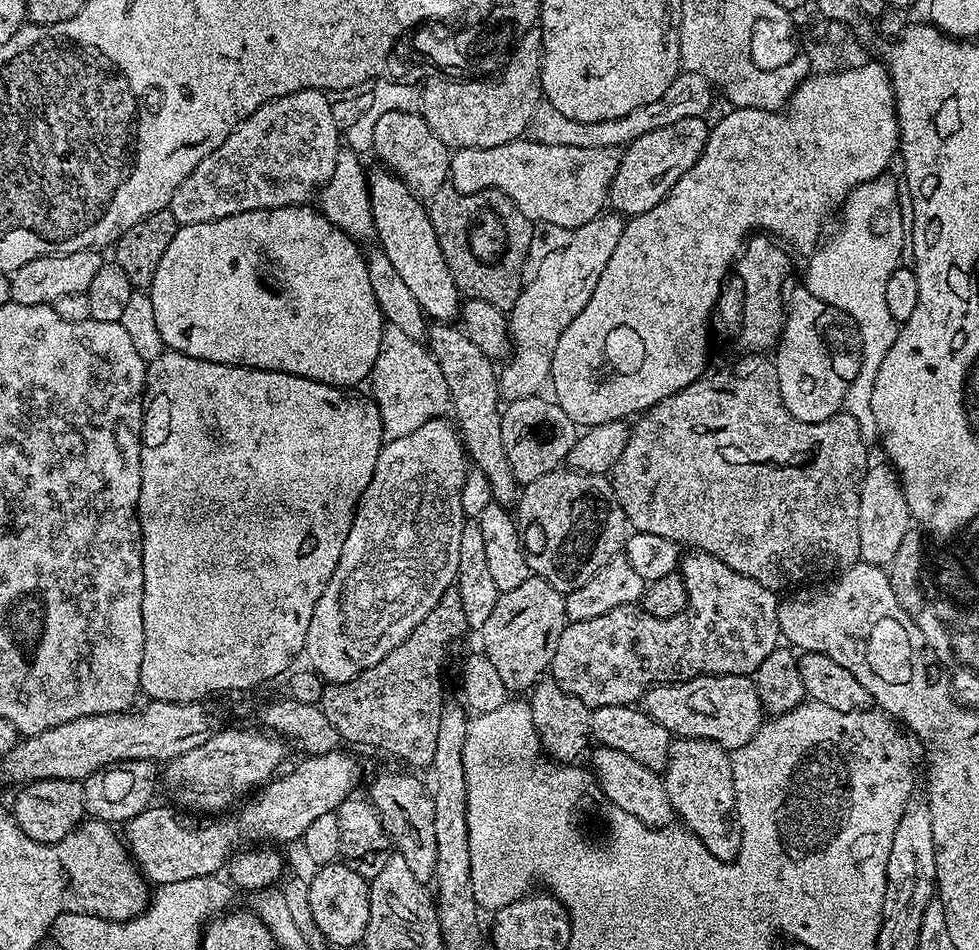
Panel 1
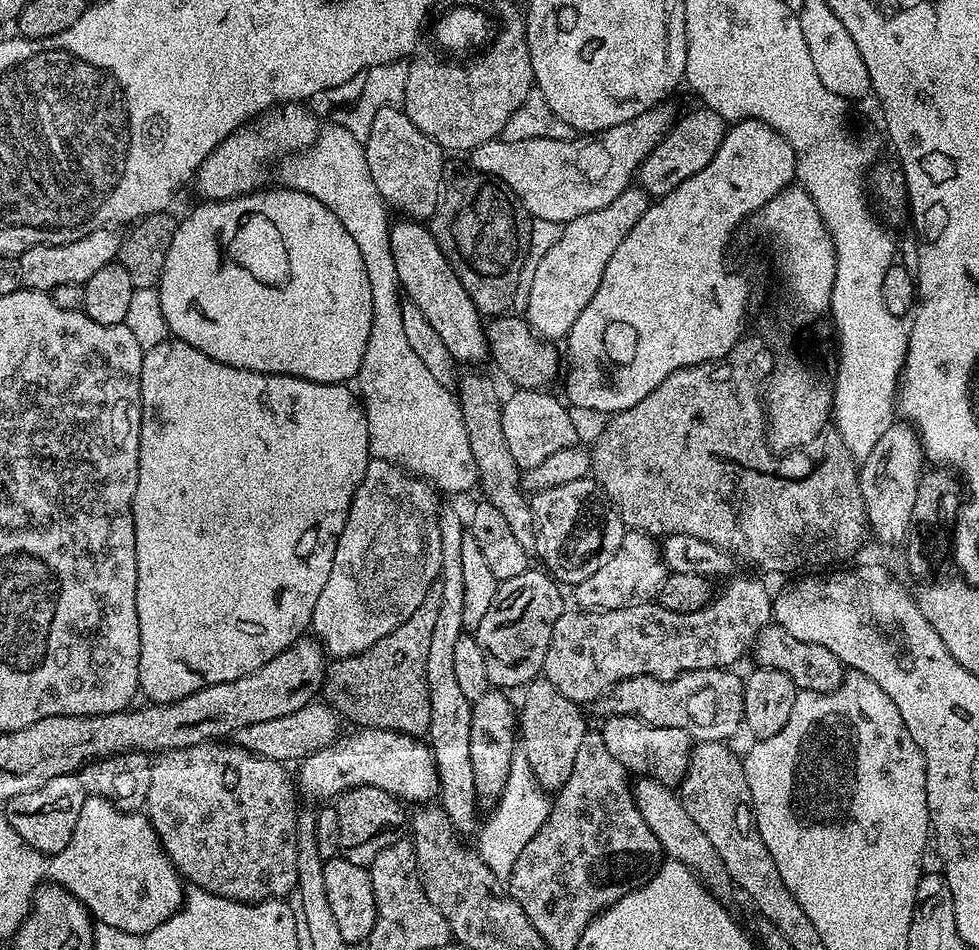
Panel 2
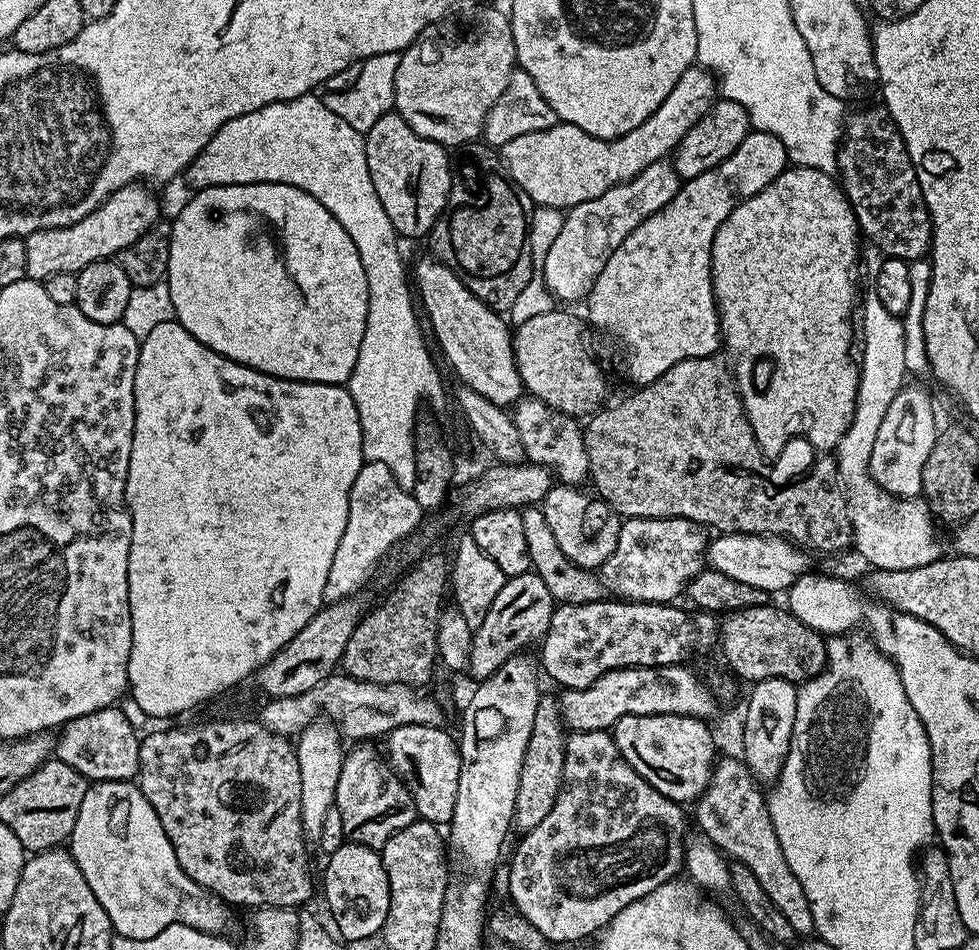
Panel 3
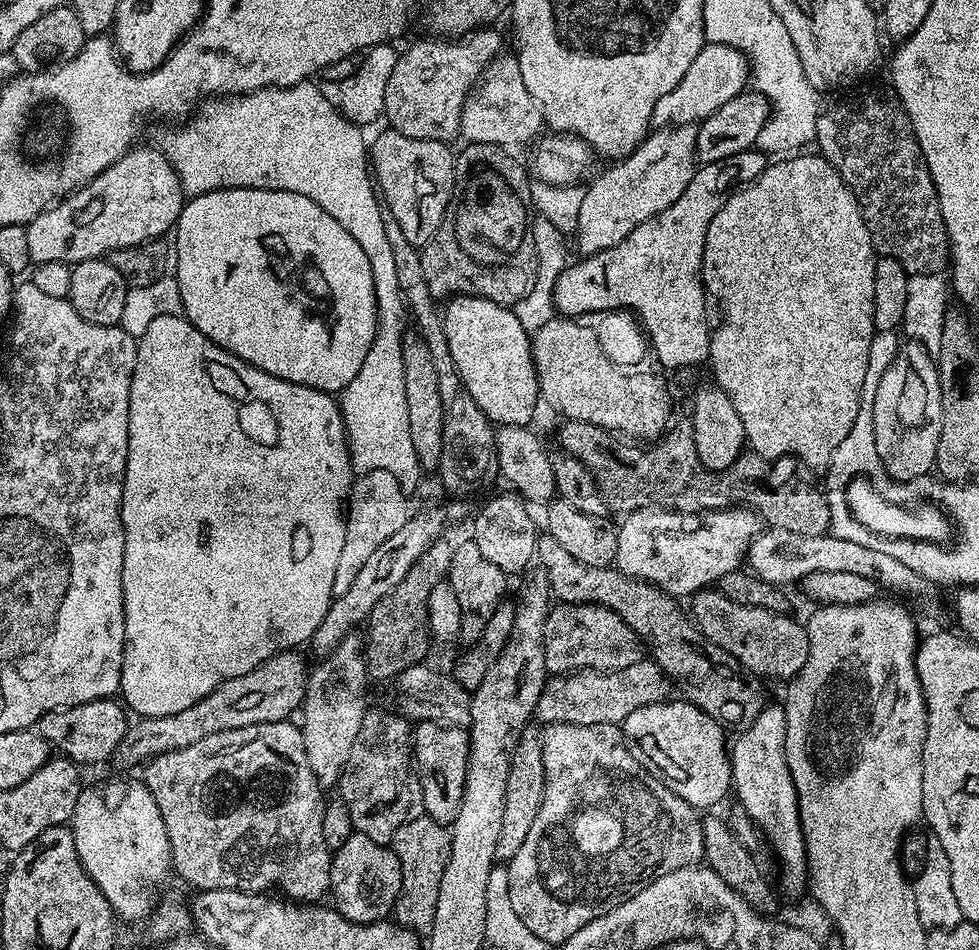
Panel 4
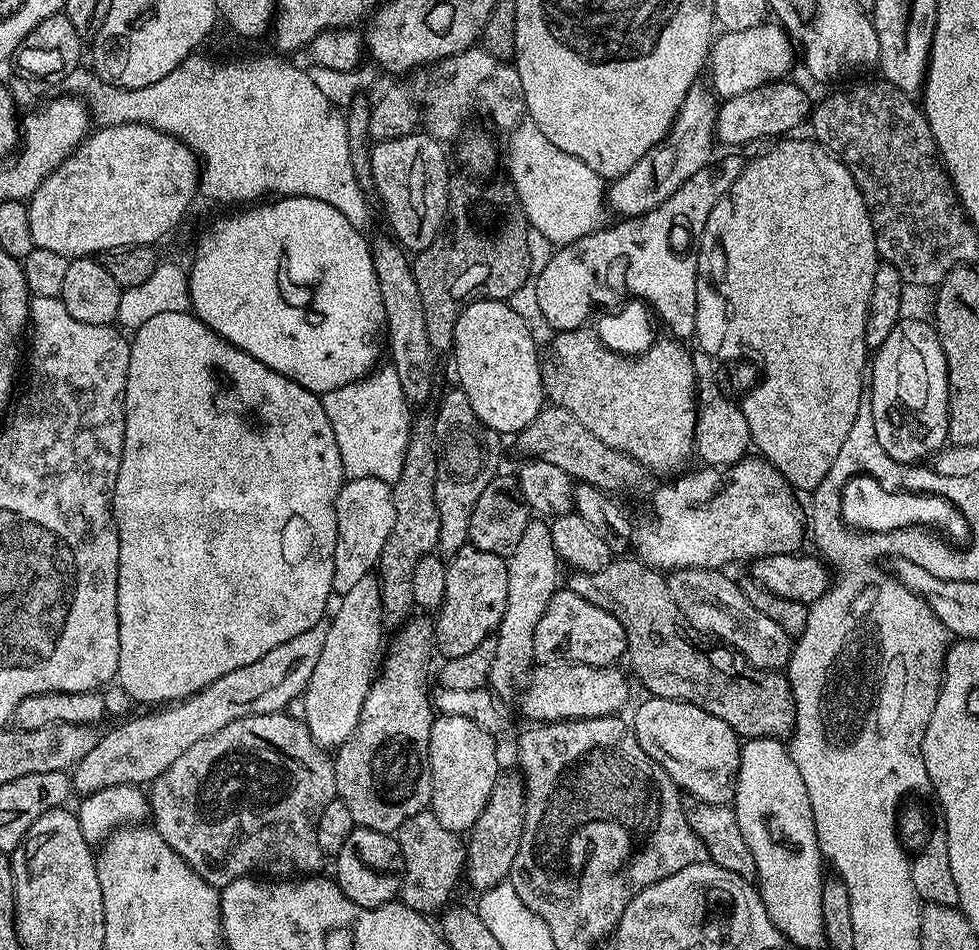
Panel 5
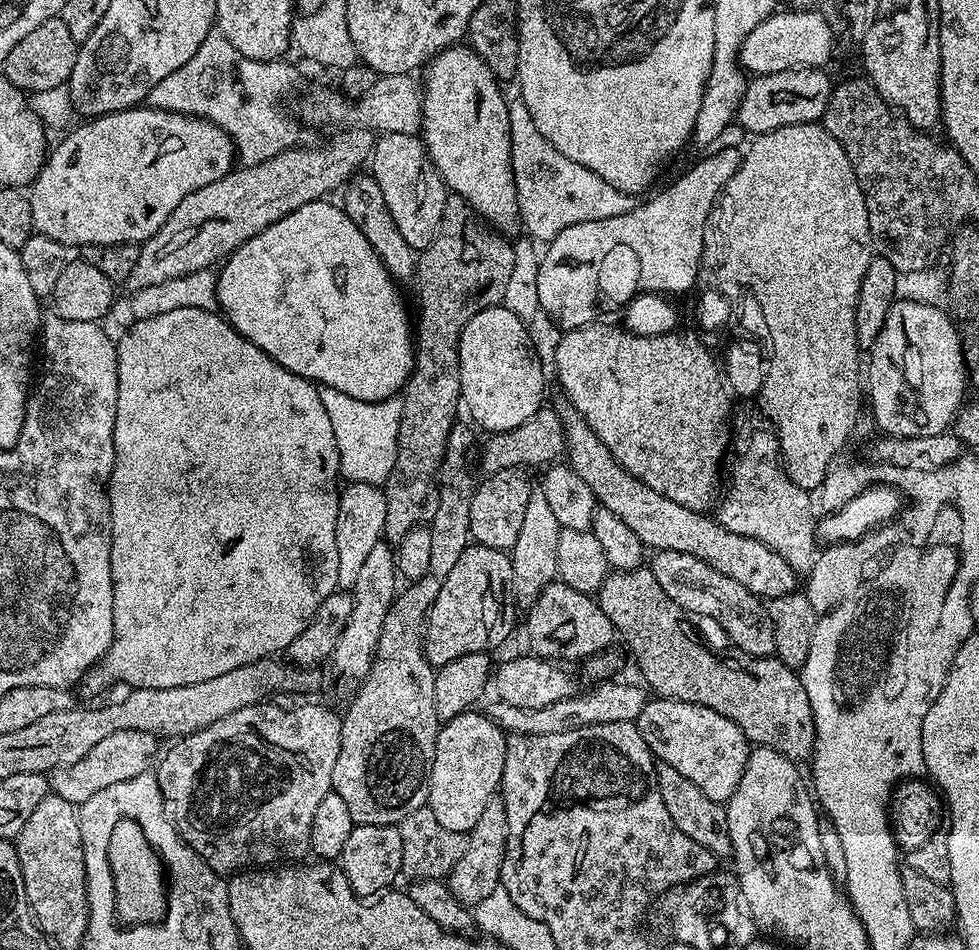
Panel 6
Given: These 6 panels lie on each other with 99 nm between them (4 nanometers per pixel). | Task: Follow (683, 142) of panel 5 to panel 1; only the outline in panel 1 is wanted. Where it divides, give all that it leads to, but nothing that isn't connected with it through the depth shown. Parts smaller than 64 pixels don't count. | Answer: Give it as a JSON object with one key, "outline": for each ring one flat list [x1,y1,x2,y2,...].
{"outline":[[615,210,605,211,595,216,590,222,571,229,572,237,562,250,550,253,542,266,539,267,538,278,534,282,523,285,518,302,510,310,508,316,508,330,512,342,510,359,498,372,500,395,505,401,511,402,518,398,537,395,540,388,549,383,554,362,554,350,558,350,558,338,562,338,562,330,582,314,586,302,590,302,590,294,594,294,594,286,598,286,598,278,602,270,606,270,606,262,610,262,610,254,618,247,618,238,622,238,626,220,621,213]]}

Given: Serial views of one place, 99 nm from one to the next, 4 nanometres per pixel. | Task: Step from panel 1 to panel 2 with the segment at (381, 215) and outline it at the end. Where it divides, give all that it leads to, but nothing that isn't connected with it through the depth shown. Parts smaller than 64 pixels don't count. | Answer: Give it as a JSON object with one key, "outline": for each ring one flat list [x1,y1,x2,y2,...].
{"outline":[[400,218,397,221,390,230,390,254,394,254,394,266,398,269,403,295,412,300,414,306,422,310,422,314,426,314,442,342,446,342,446,350,450,350,457,362,468,364,464,366,476,366,479,360,487,361,488,334,485,321,470,294,466,294,466,286,462,286,458,274,437,246,431,227,419,220]]}

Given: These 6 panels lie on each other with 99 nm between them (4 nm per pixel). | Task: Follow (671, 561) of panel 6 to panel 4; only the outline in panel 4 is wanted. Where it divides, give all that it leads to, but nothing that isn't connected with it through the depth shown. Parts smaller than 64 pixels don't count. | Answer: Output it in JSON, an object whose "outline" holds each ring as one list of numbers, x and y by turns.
{"outline":[[701,590,691,597,690,603,690,616,695,627,700,629,701,637,757,678,769,676,772,680,787,682,806,666,808,629,801,621,799,624,791,620,791,615,740,604,726,598,719,590]]}

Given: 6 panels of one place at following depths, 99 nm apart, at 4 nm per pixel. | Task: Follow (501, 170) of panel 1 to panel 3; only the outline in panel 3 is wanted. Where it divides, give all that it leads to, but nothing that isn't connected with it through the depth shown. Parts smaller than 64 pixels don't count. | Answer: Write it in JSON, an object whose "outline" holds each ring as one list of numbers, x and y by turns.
{"outline":[[693,66,686,70,686,74,682,74,682,78,678,78,678,82,674,82,674,90,666,94,666,102,662,102,662,106,658,106,658,110,654,110,654,114,650,114,650,118,646,118,642,126,634,126,630,134,622,134,613,140,603,140,586,134,586,130,578,130,578,126,558,122,546,130,538,130,534,134,521,134,519,138,514,138,514,142,499,145,498,155,502,161,503,171,513,184,517,184,528,195,533,205,567,210,582,202,590,202,590,198,606,194,606,190,634,179,639,172,646,170,646,166,665,159,680,145,690,126,694,126,694,122,698,122,702,114,711,110,717,96,718,85,715,79,703,68]]}

